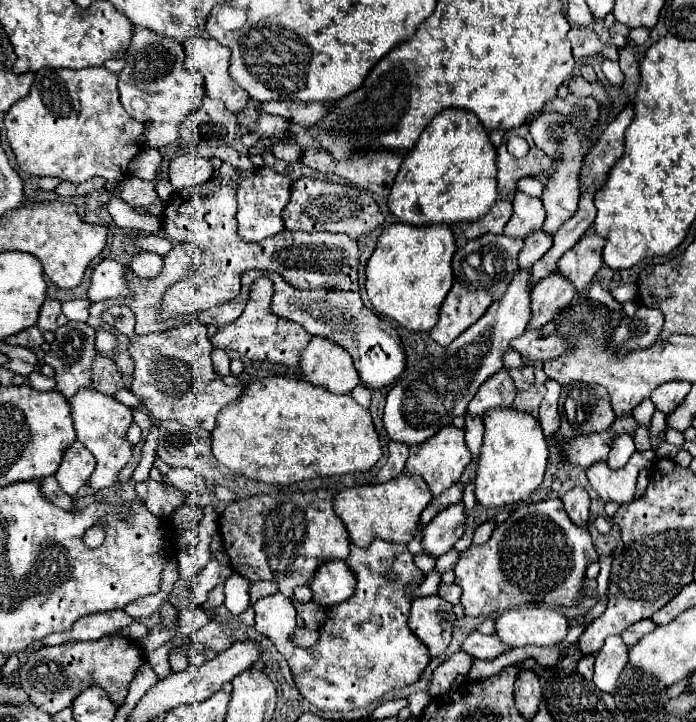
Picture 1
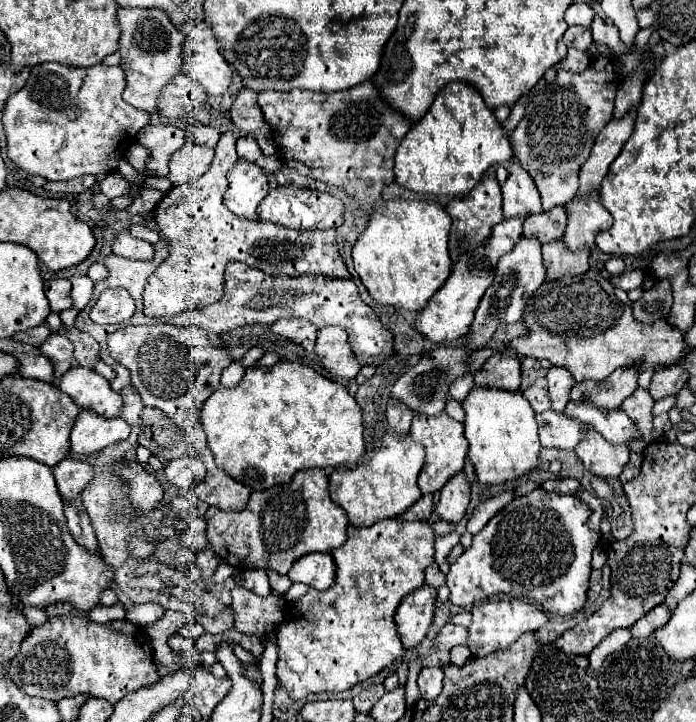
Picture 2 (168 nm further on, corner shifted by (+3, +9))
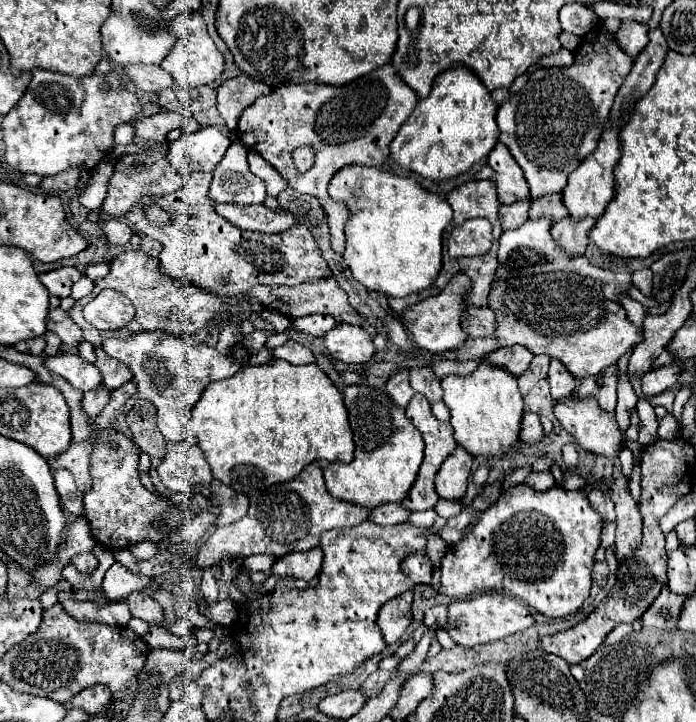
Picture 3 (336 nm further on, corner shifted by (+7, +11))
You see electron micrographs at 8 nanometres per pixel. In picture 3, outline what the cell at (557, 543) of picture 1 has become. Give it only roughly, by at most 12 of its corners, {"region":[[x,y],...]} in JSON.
{"region":[[521,483],[441,559],[441,593],[581,609],[601,517]]}

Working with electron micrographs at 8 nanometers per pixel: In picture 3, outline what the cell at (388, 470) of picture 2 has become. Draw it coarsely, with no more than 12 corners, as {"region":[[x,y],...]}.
{"region":[[385,389],[343,397],[355,459],[323,475],[335,499],[369,511],[405,501],[421,433]]}

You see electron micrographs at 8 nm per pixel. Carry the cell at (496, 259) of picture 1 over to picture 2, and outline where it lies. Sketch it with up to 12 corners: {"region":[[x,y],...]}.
{"region":[[525,219],[501,221],[469,249],[419,311],[433,343],[469,333],[495,265],[519,241]]}

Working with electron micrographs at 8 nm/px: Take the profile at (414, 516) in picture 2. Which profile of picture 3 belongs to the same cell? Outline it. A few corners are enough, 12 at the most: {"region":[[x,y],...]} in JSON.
{"region":[[401,503],[371,511],[373,521],[393,525],[407,521],[411,509]]}

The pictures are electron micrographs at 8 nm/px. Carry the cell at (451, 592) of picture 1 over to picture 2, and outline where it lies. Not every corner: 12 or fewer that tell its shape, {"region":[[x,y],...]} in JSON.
{"region":[[437,563],[425,569],[425,583],[435,589],[445,585]]}

